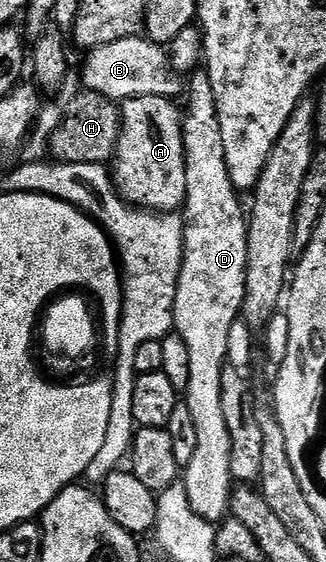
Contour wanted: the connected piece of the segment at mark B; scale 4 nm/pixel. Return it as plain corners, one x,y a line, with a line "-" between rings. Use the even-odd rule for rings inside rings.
144,35
119,39
92,50
85,61
84,88
102,93
115,102
124,103
130,97
167,97
177,99
183,93
183,77
173,69
168,52

